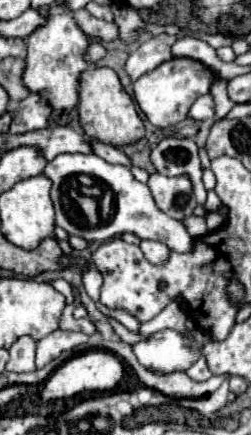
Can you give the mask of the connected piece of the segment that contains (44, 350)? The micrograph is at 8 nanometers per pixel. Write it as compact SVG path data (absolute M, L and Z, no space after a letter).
M54 330L52 334L48 334L46 338L42 338L38 342L38 350L36 350L36 368L44 368L48 362L52 362L54 358L60 356L60 352L66 350L74 350L80 344L84 344L88 340L86 334L82 332L68 332L68 330Z

